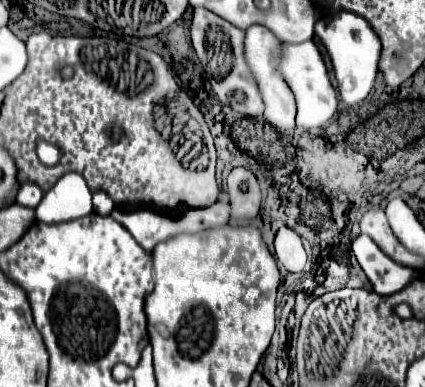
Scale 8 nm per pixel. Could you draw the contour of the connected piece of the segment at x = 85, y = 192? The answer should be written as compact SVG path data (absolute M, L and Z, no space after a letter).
M80 174L62 176L36 206L36 220L58 224L82 218L92 212L92 192Z

